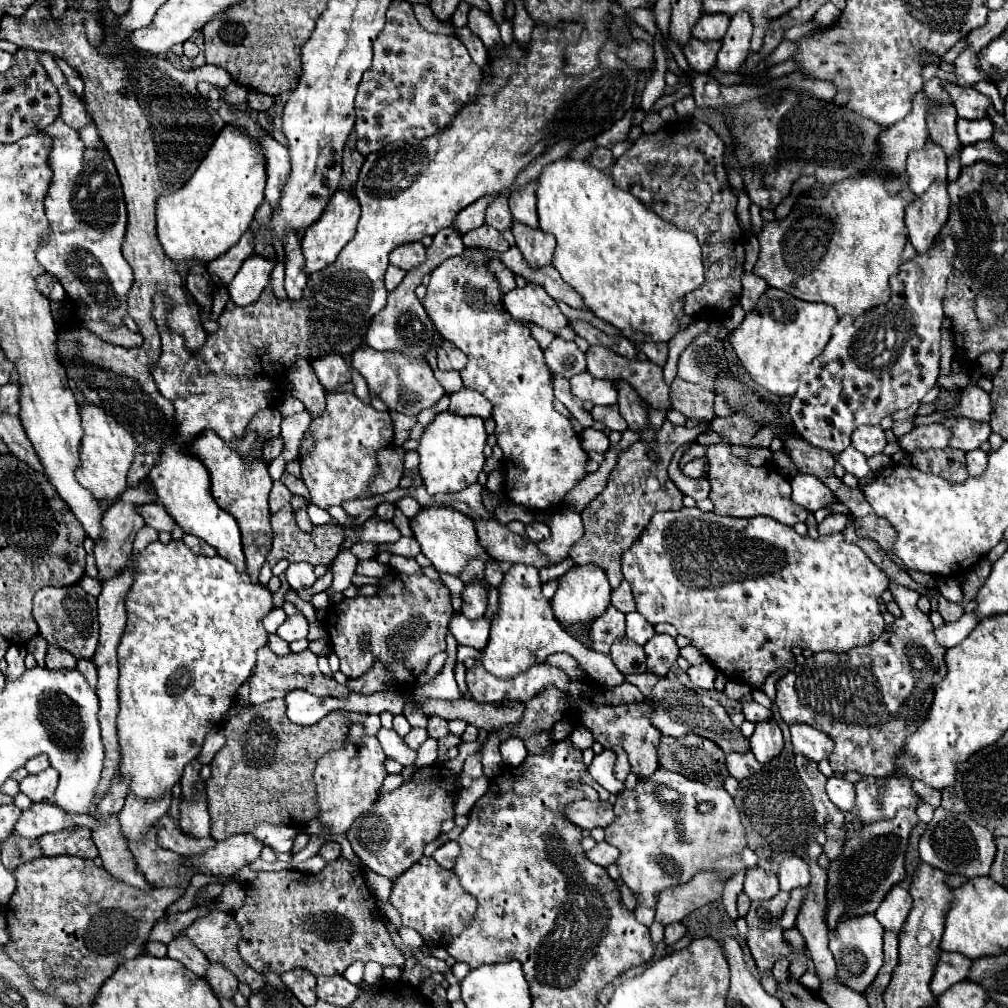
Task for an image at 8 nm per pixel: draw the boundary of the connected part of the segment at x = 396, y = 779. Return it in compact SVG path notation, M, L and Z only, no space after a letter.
M394 773L394 775L388 775L386 779L384 779L384 785L382 785L382 789L380 789L380 793L388 793L388 791L394 791L396 787L400 787L404 783L404 777L402 777L402 773Z

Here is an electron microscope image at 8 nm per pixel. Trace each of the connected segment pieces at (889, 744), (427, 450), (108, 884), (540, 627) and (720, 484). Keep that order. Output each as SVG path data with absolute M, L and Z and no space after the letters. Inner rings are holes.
M890 583L890 591L894 595L894 601L902 609L902 617L898 617L890 627L892 633L884 633L878 641L870 643L868 647L854 647L842 655L828 651L814 653L794 673L786 673L776 683L776 705L780 709L784 723L806 723L828 733L834 739L836 747L828 759L836 773L856 771L860 775L872 777L886 777L896 773L904 741L926 721L932 707L934 689L946 673L946 647L938 645L928 615L916 607L920 595L912 589L894 583Z
M450 411L438 413L430 425L426 425L424 435L416 447L420 455L420 475L428 493L456 493L476 483L478 473L484 467L484 445L486 445L484 421L480 417L462 417Z
M58 855L40 857L14 869L16 891L6 905L6 931L10 941L2 945L12 961L24 967L34 987L48 993L70 1007L92 1005L104 981L116 971L116 967L128 959L144 953L144 945L154 923L164 917L168 905L182 897L180 887L160 889L132 889L122 881L116 881L104 867L96 867L90 859Z
M512 565L508 573L504 575L504 581L500 585L500 597L498 597L498 611L492 619L490 627L490 641L486 649L482 651L482 663L484 667L494 673L496 677L510 679L518 673L524 673L528 667L538 663L538 659L546 659L552 653L568 653L574 659L578 659L580 667L598 683L604 687L616 687L622 685L626 679L616 669L612 659L608 655L596 653L594 649L584 647L580 641L564 633L564 629L558 625L550 601L542 595L542 581L536 567L528 565Z
M710 445L708 447L708 481L712 485L710 501L714 503L714 513L728 515L728 517L756 517L766 515L772 517L784 525L796 525L804 523L808 517L808 511L800 505L796 505L790 499L790 483L788 479L778 471L776 465L764 465L764 467L752 467L750 463L736 459L728 445Z

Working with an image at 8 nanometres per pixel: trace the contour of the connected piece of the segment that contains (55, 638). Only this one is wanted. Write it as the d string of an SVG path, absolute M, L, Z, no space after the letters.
M80 585L44 587L34 597L34 619L40 635L50 645L60 645L76 659L92 659L98 645L98 611L96 597L88 595Z

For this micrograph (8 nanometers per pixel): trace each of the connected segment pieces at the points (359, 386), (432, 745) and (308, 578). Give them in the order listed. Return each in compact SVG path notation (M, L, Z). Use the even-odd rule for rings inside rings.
M352 369L352 383L354 383L354 395L362 401L362 403L366 403L366 405L370 405L372 401L370 401L370 393L368 393L368 385L366 385L366 381L362 381L362 377Z
M426 739L424 745L418 749L418 759L416 759L416 767L430 767L436 763L438 757L438 741L436 739Z
M290 563L286 569L286 579L290 587L312 587L316 581L314 567L310 563Z

